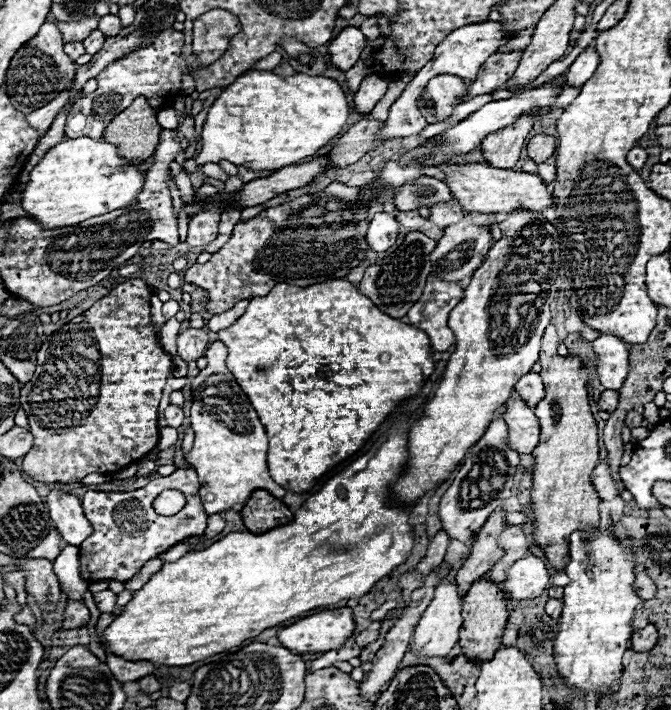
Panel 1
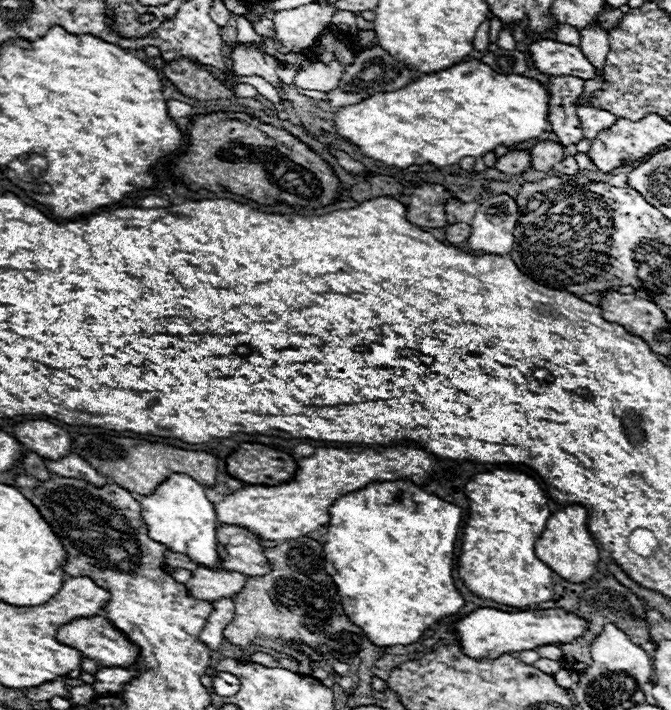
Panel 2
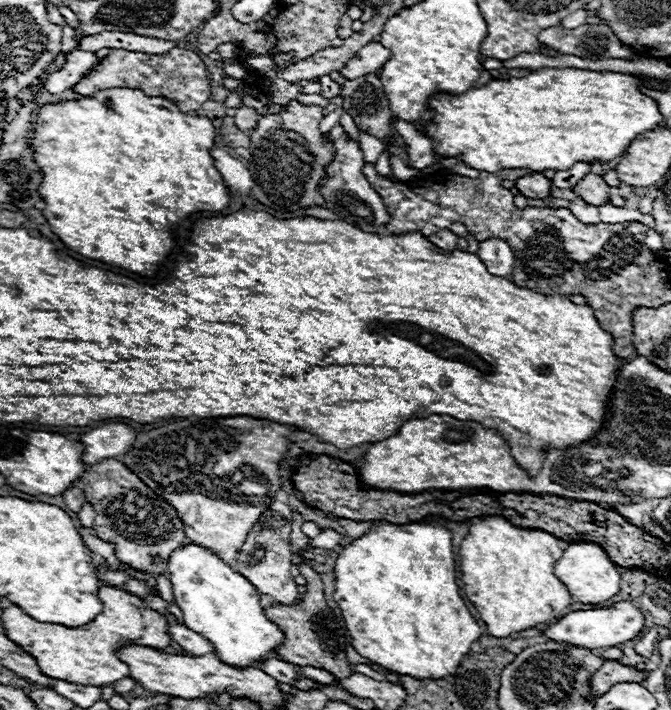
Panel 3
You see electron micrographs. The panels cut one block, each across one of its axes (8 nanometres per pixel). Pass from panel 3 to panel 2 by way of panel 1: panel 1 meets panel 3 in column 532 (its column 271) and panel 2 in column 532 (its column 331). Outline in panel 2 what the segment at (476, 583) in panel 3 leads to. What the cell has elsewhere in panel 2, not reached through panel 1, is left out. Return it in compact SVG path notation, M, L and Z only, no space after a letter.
M494 470L476 474L464 488L470 502L470 518L464 526L458 574L478 598L524 608L552 598L552 570L536 558L534 544L550 518L548 498L534 478L518 470Z

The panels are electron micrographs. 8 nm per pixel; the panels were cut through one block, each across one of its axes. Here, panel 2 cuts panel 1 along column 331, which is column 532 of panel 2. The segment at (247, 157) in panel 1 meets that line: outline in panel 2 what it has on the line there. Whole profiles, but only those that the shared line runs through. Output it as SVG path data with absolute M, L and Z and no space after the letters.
M466 60L466 62L460 62L456 66L450 66L446 70L440 70L440 72L434 72L434 74L426 74L426 76L420 76L416 78L414 82L406 84L404 88L396 90L396 92L382 92L382 94L376 94L376 96L370 96L368 100L362 100L360 104L352 104L352 106L346 106L346 108L340 108L336 112L336 128L338 128L338 134L348 138L352 144L356 144L368 158L374 158L374 160L380 160L388 166L396 166L396 168L408 168L412 164L434 164L436 168L444 168L444 166L452 166L452 164L458 164L464 156L472 156L472 158L484 158L486 152L492 152L494 148L498 146L508 146L508 148L514 148L522 142L528 142L528 140L540 140L544 134L546 134L546 126L550 126L548 122L548 102L550 102L550 94L548 90L534 78L526 78L526 76L520 76L520 74L498 74L494 72L490 66L482 64L480 60Z

